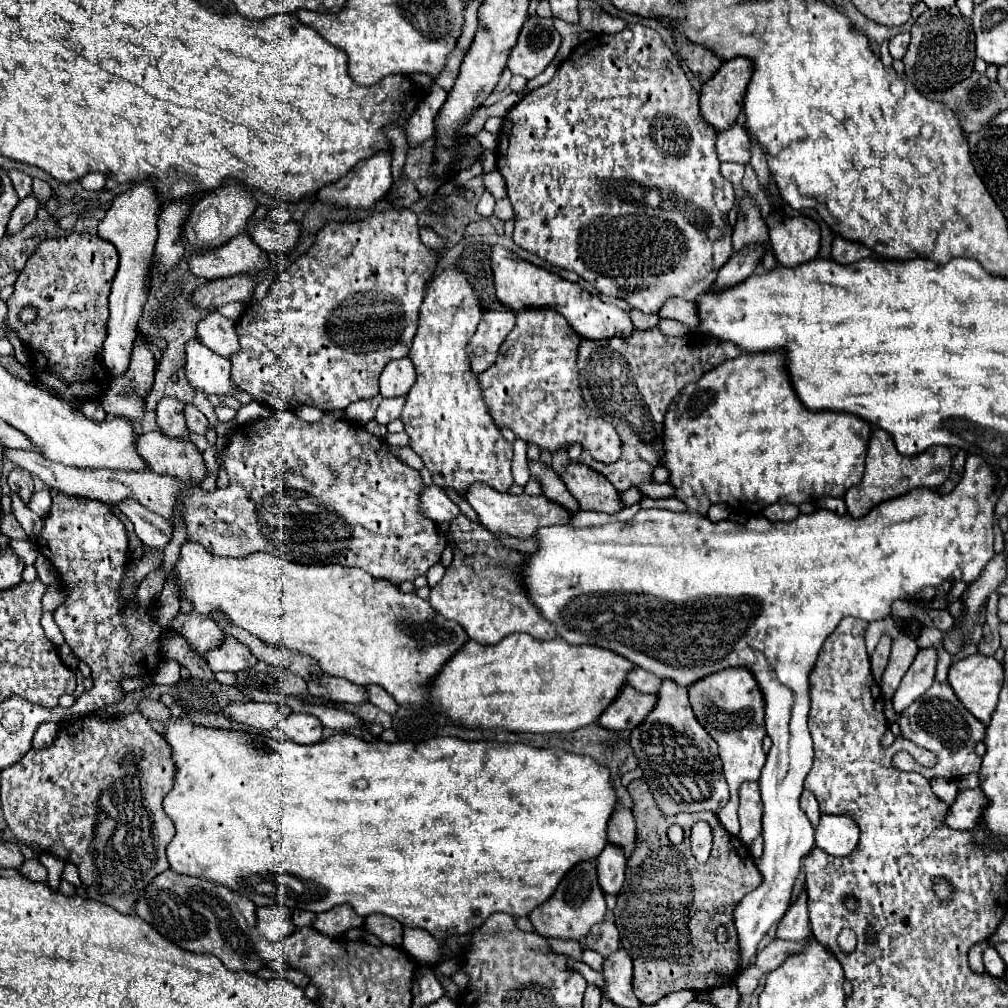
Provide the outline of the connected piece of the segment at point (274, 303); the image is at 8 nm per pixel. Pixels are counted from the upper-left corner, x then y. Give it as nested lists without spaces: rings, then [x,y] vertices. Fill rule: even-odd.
[[[391,206],[387,210],[375,210],[371,212],[367,218],[355,222],[355,224],[343,224],[343,222],[329,222],[325,224],[317,236],[313,246],[299,258],[293,260],[293,264],[275,280],[275,284],[269,288],[267,298],[257,300],[249,306],[245,306],[243,316],[235,322],[237,328],[237,336],[239,336],[239,344],[241,350],[235,352],[229,360],[231,360],[231,376],[233,376],[233,384],[237,384],[239,390],[247,392],[253,396],[253,400],[273,408],[273,410],[295,410],[297,406],[315,406],[321,412],[329,412],[335,408],[347,408],[349,404],[357,402],[357,400],[371,400],[373,396],[379,394],[379,374],[381,370],[397,358],[403,358],[409,354],[413,336],[417,332],[417,314],[419,314],[419,306],[427,288],[427,280],[433,278],[433,272],[437,268],[437,252],[433,252],[431,248],[427,248],[421,240],[419,240],[419,224],[417,224],[417,214],[411,208],[405,206]]]

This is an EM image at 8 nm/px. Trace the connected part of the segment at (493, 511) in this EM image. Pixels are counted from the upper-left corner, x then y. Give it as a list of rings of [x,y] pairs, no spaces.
[[[471,484],[465,492],[465,500],[471,504],[471,508],[479,514],[479,520],[485,528],[491,532],[505,532],[515,538],[529,538],[543,526],[553,524],[569,524],[571,512],[567,512],[563,506],[547,500],[545,496],[513,496],[507,492],[497,492],[489,488],[487,484]]]

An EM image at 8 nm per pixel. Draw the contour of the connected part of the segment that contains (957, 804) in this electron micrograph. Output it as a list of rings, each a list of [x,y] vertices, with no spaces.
[[[979,788],[963,790],[949,806],[945,816],[945,826],[953,830],[973,830],[979,824],[983,808],[985,808],[985,796],[981,794]]]

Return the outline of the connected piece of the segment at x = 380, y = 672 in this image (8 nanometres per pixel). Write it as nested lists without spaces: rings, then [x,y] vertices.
[[[185,542],[179,560],[171,572],[177,576],[179,598],[189,600],[193,610],[205,616],[213,612],[223,614],[229,624],[247,630],[267,646],[285,646],[291,652],[307,654],[319,662],[329,676],[347,678],[355,684],[377,684],[385,688],[397,704],[421,706],[425,702],[425,688],[441,666],[469,640],[465,630],[445,620],[435,612],[427,600],[415,594],[401,592],[387,580],[377,580],[361,568],[345,568],[341,564],[295,564],[279,556],[255,552],[245,558],[223,558],[209,554],[201,544]]]

